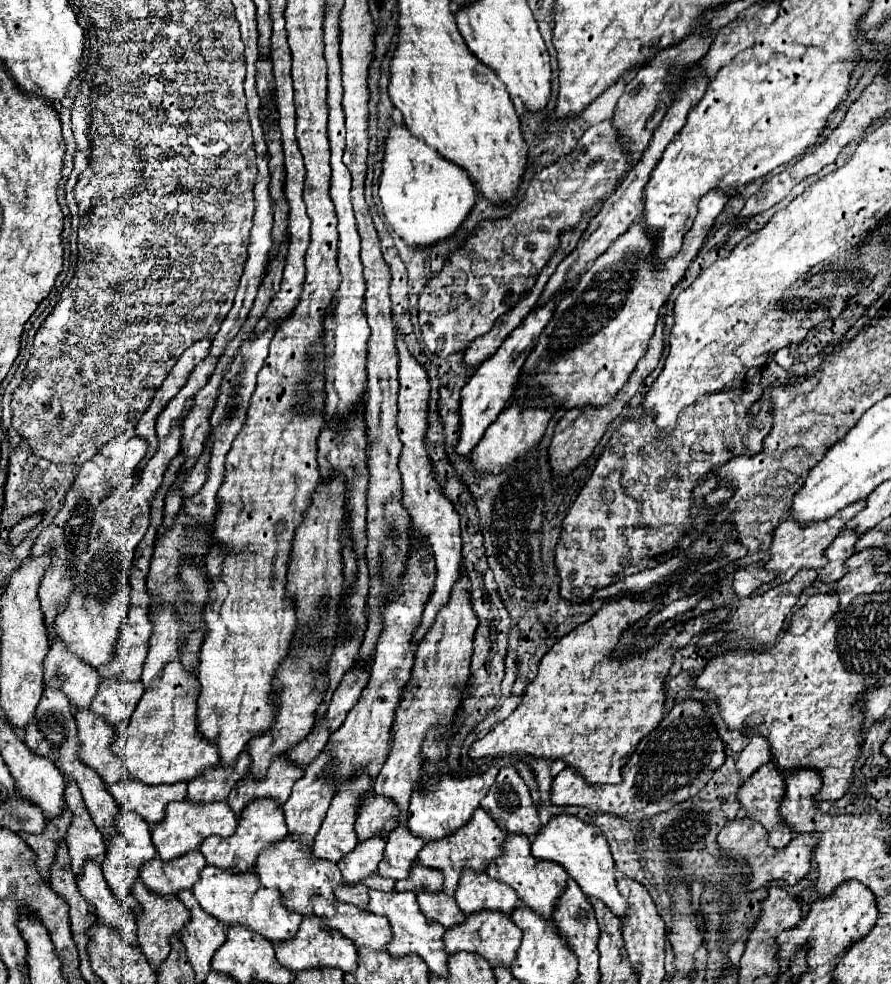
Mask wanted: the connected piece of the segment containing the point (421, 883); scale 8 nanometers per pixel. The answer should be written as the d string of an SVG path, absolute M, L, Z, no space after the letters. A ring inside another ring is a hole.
M415 861L411 871L409 871L409 877L397 881L395 889L397 891L415 891L415 893L421 889L423 891L441 891L441 881L443 881L441 871L423 867Z

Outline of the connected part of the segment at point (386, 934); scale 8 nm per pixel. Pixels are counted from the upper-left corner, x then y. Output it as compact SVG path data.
M313 897L313 911L323 917L331 929L349 937L357 947L385 949L393 937L385 917L339 899L325 901L323 897Z

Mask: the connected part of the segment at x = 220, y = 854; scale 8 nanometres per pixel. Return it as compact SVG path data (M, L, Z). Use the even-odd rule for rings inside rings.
M257 799L257 801L251 801L251 805L245 805L245 813L241 813L237 821L237 829L231 837L211 835L201 843L199 851L205 855L209 865L215 865L233 873L247 873L247 871L253 871L259 851L267 843L287 837L287 833L289 831L285 829L285 817L281 813L281 805L277 805L277 801L273 799Z

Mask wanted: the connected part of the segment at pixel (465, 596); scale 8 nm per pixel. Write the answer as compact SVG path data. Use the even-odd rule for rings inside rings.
M463 571L459 581L451 589L451 597L447 605L437 613L435 623L427 631L427 635L419 641L415 653L415 671L413 681L409 681L409 695L405 695L399 711L397 711L397 729L393 735L393 745L389 757L375 779L373 791L375 795L385 795L397 801L401 809L399 823L407 823L407 805L413 793L413 787L419 783L423 773L423 755L421 755L421 741L425 739L427 729L439 723L449 723L453 719L455 709L461 703L461 689L469 679L469 663L473 653L473 637L479 625L477 615L473 613L471 605L471 585Z

